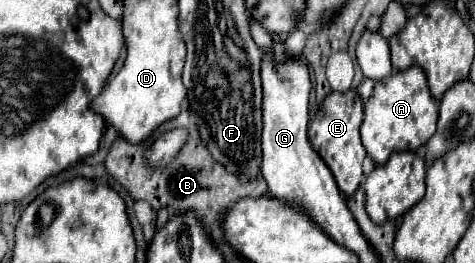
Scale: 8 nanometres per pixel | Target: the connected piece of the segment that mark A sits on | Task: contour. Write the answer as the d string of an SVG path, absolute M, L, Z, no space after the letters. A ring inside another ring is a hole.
M421 67L395 71L393 75L375 83L373 95L365 105L365 119L361 123L361 139L367 155L383 165L395 151L417 149L425 145L437 127L437 101L429 93L427 75Z

